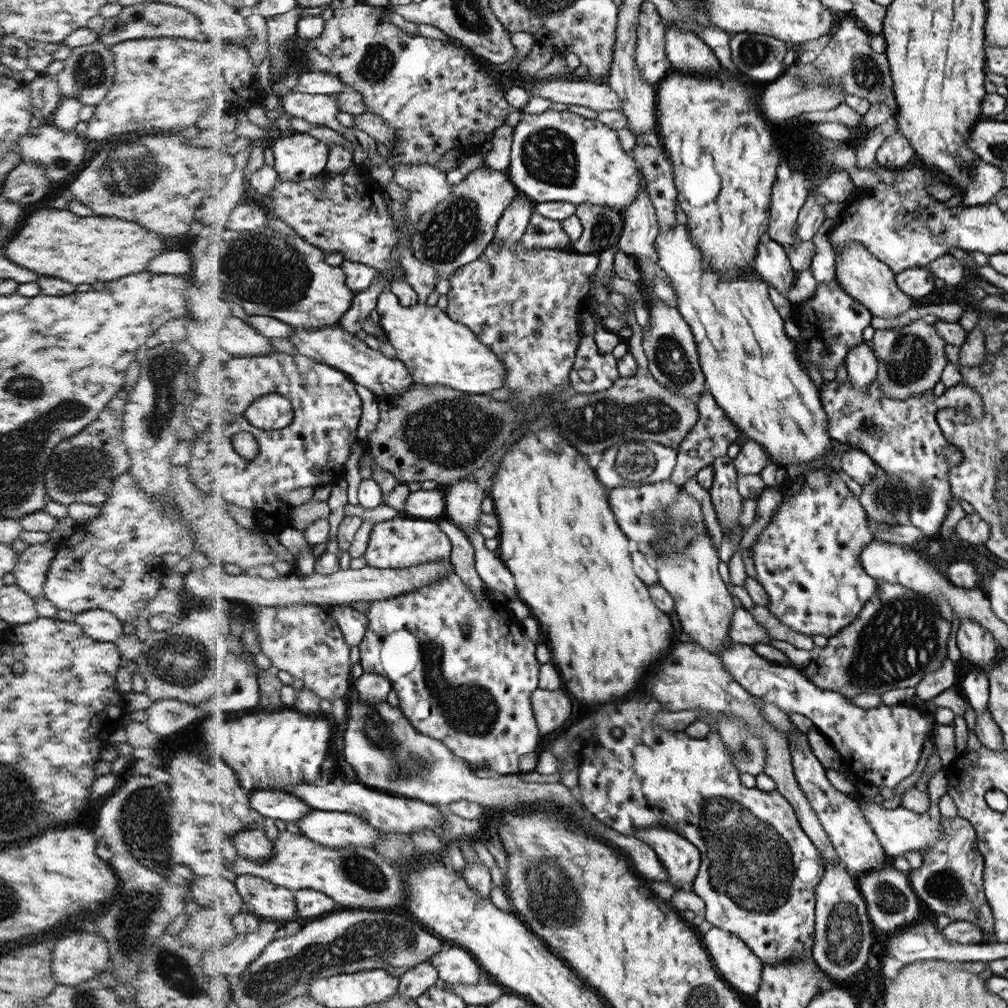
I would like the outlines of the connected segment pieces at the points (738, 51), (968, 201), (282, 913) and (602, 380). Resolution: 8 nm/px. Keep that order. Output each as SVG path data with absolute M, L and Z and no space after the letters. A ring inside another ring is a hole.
M741 32L730 40L730 57L738 72L763 84L785 73L782 66L788 52L786 41L771 36Z
M976 160L976 173L970 173L968 188L964 190L963 200L960 205L966 207L986 206L1004 187L1004 173L1002 169L983 161Z
M242 874L234 880L249 910L264 920L287 924L300 916L297 891L253 874Z
M584 336L568 377L574 392L592 394L608 390L621 376L614 355L600 352L593 336ZM580 370L590 370L592 380L582 380Z

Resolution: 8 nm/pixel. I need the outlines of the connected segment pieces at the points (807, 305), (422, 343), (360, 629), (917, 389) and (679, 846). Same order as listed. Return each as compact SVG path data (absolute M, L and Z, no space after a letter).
M836 276L826 283L822 281L808 301L799 303L790 318L800 328L796 344L800 346L802 362L812 362L812 366L818 366L821 371L844 366L850 348L864 342L862 332L870 326L870 311L863 303L848 295Z
M389 290L380 296L377 317L397 351L397 358L408 365L416 383L443 385L478 395L504 387L504 362L490 346L480 342L471 327L456 322L448 310L427 303L404 306L400 297Z
M338 605L331 609L332 614L341 624L346 641L355 649L359 649L369 631L371 620L365 612L356 610L351 605Z
M922 319L897 330L876 329L869 344L878 361L876 380L879 389L892 400L908 400L932 390L940 382L948 362L947 344L938 334L936 326Z
M644 827L636 830L633 836L656 851L668 871L668 883L677 890L692 890L703 860L699 847L666 827Z

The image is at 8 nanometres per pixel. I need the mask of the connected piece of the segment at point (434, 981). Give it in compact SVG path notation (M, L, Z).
M431 961L419 964L419 966L402 976L402 985L399 993L411 999L418 999L428 993L433 987L437 987L441 980L439 971Z

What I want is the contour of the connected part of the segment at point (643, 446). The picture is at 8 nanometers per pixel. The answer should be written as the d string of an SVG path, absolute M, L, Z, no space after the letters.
M628 441L612 445L611 449L607 449L603 455L595 469L596 477L602 482L602 486L609 490L619 487L639 487L640 485L666 480L672 475L677 464L676 451L651 441Z

